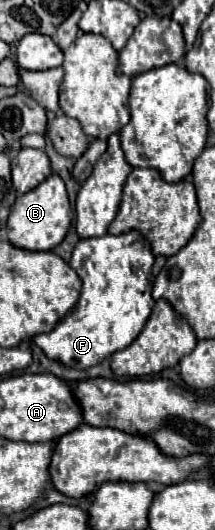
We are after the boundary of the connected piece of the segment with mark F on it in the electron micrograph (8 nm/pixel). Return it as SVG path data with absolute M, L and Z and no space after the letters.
M139 231L79 239L69 261L83 281L77 307L67 313L53 331L33 337L33 343L41 347L49 359L57 359L75 369L93 367L115 351L125 349L141 333L155 305L151 297L153 263L151 245Z

